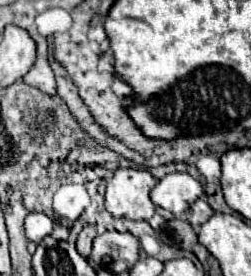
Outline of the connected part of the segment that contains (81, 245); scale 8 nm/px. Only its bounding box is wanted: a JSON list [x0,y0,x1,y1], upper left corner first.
[77,224,97,258]

